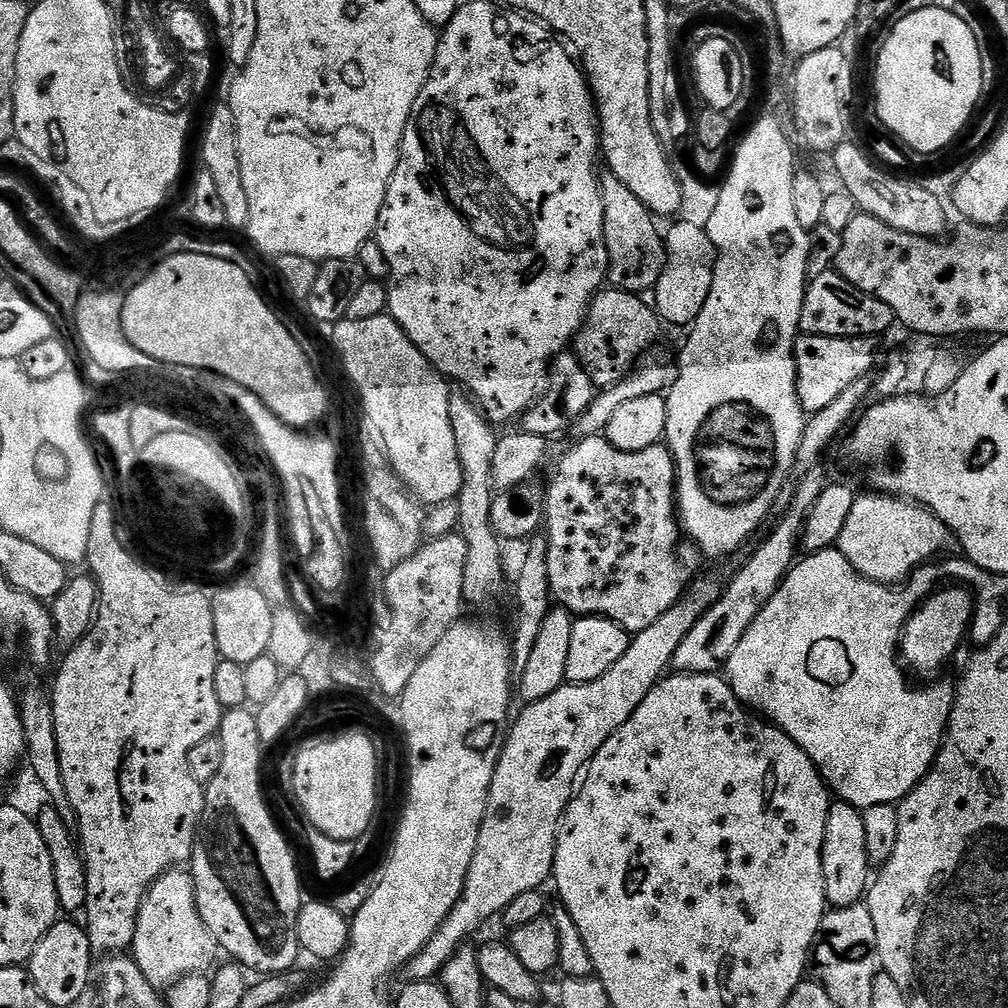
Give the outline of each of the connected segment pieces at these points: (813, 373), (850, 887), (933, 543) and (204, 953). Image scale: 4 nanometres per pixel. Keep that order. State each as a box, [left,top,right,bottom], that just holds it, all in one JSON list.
[[796,335,880,414],[822,802,870,908],[838,494,958,586],[130,871,218,990]]

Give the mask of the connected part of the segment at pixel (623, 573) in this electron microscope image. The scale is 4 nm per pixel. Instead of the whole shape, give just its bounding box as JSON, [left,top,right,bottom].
[546,435,685,634]

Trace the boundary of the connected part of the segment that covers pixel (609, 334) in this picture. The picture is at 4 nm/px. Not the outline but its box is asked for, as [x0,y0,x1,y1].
[574,287,662,390]

